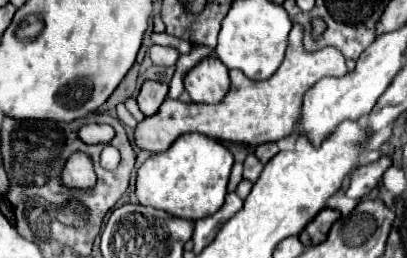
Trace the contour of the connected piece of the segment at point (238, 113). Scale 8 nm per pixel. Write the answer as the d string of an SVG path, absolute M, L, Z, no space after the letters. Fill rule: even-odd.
M294 26L288 36L286 58L276 70L274 76L262 82L246 78L240 70L230 70L230 90L218 104L196 104L166 98L160 110L152 116L146 116L134 130L134 144L140 152L158 154L174 144L182 134L198 132L208 138L260 146L266 142L276 142L284 136L290 136L296 128L296 120L302 106L302 94L314 86L324 76L344 76L346 60L340 50L322 48L318 52L306 52L302 46L302 26Z

